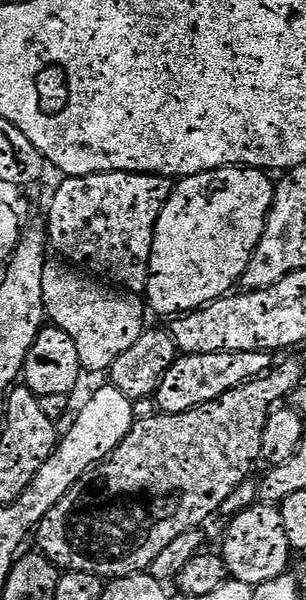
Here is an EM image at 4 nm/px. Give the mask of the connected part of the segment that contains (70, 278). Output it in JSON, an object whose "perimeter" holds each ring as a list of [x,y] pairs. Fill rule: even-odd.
{"perimeter":[[[46,264],[41,280],[46,318],[69,336],[75,360],[82,370],[107,371],[111,363],[115,363],[115,359],[119,359],[119,355],[141,337],[141,313],[127,298],[117,294],[120,292],[64,264],[56,264]]]}

